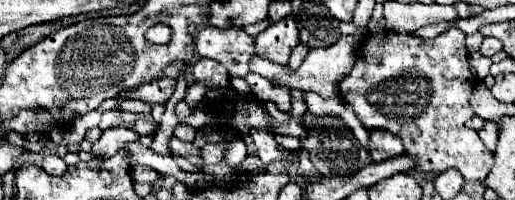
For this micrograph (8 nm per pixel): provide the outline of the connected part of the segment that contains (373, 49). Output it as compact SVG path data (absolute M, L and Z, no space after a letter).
M450 28L430 40L392 30L368 34L368 54L360 54L356 58L352 72L338 82L338 94L352 106L356 118L368 130L382 128L400 136L406 154L410 154L416 166L420 166L424 172L440 174L448 168L456 168L464 176L464 180L484 180L494 164L494 158L472 128L474 112L468 98L474 90L474 76L470 72L464 36L466 34L456 28Z

